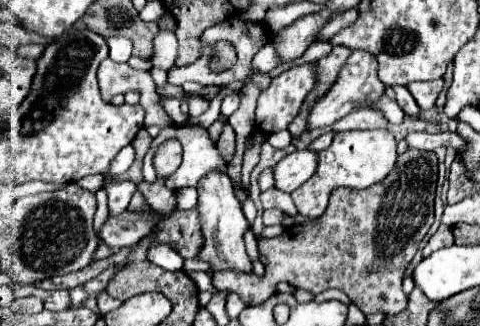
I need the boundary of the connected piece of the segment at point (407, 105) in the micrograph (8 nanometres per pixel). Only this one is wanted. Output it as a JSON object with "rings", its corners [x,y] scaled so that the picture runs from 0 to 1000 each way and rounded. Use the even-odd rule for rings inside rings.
{"rings":[[[823,261],[819,279],[823,279],[823,291],[827,291],[827,316],[831,316],[831,328],[835,328],[848,353],[869,353],[869,347],[873,347],[873,328],[869,328],[869,316],[860,310],[860,291],[852,285],[848,267],[840,267],[840,261]]]}

